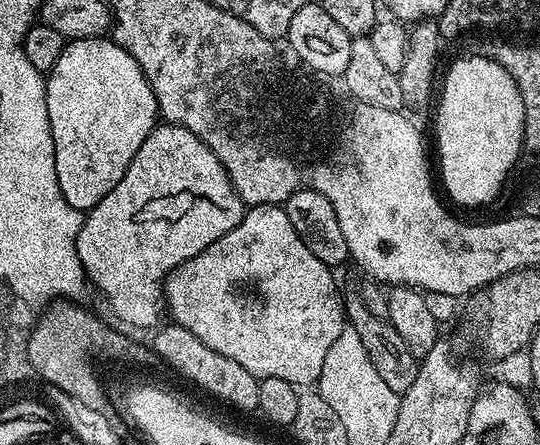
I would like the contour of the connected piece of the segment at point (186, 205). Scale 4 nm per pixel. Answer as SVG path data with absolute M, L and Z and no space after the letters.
M159 123L145 139L145 143L141 143L141 147L137 147L137 155L133 155L133 163L129 163L125 175L121 175L121 183L117 183L117 187L113 187L113 191L109 191L109 195L105 195L105 199L101 199L101 203L97 203L92 209L86 210L83 226L75 240L77 255L81 259L81 267L86 280L90 284L92 281L103 292L104 299L111 304L112 311L124 321L124 323L122 322L124 326L132 325L135 329L152 328L151 330L154 330L160 324L161 318L159 316L162 313L164 316L165 313L165 282L167 276L181 263L201 255L201 251L205 251L205 247L209 247L209 243L217 243L217 239L221 239L221 235L233 231L233 227L237 227L237 223L241 223L244 212L243 200L240 199L237 191L232 187L225 167L221 167L217 155L213 155L213 151L209 151L207 144L201 139L197 139L197 135L193 135L193 131L189 131L185 127Z

